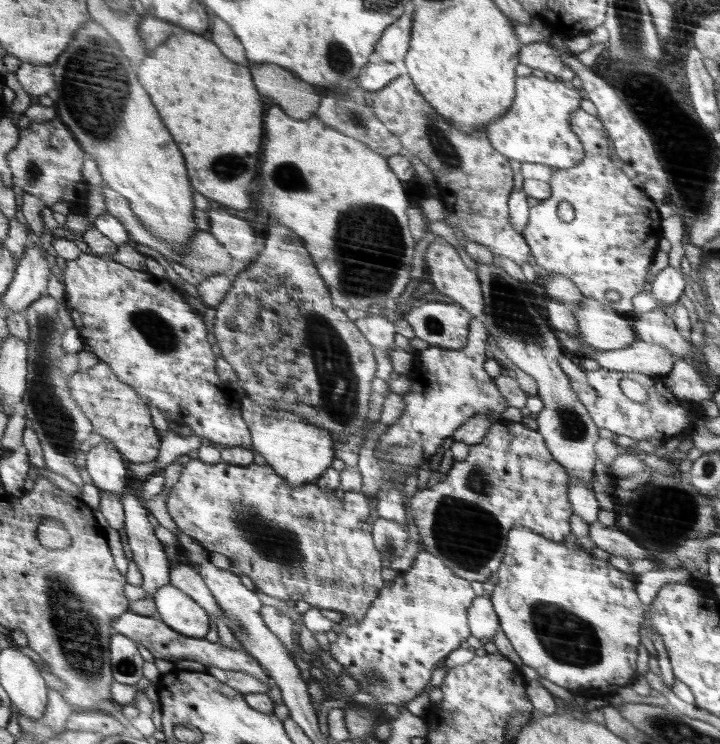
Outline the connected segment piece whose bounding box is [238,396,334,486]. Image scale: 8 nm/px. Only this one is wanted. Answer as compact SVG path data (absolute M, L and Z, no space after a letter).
M246 396L238 402L242 408L243 419L251 429L252 449L259 452L266 464L275 469L280 476L295 486L314 483L324 474L334 460L332 436L326 428L312 424L298 413L284 411L278 406L260 405L260 402Z

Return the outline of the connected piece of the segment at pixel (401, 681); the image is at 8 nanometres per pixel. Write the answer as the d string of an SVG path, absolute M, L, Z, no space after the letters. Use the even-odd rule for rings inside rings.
M420 551L412 566L399 573L383 594L368 609L362 621L345 621L342 632L337 635L336 642L330 643L330 655L342 665L344 674L354 678L360 690L376 696L376 703L370 707L379 712L379 706L394 704L404 708L404 702L416 698L424 686L430 682L430 674L434 672L436 662L446 658L460 642L470 637L468 612L476 599L470 581L456 576L441 559L428 551Z

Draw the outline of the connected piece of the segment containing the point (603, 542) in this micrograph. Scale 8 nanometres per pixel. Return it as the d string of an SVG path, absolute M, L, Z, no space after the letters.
M600 521L589 525L589 537L598 548L608 551L608 554L625 558L626 560L642 560L650 558L658 560L656 556L648 556L648 551L638 546L635 540L622 528L608 528Z

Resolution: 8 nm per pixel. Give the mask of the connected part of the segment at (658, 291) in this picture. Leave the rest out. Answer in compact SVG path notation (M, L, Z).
M670 265L666 266L654 279L650 292L660 302L660 306L672 306L679 301L680 296L689 293L686 277L681 270L676 270Z

